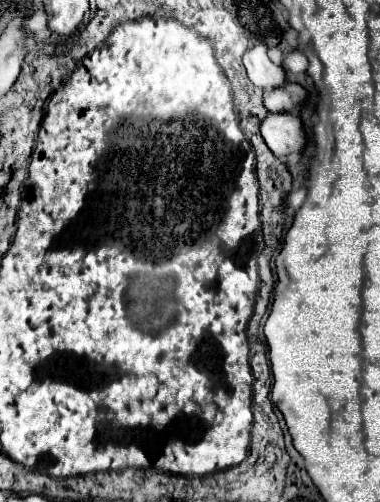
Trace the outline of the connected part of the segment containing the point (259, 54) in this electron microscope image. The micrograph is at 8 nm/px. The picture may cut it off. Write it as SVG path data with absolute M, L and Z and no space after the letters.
M265 43L251 45L243 55L243 65L247 69L247 77L251 79L251 83L261 89L281 87L287 81L283 67L275 65L269 59Z

